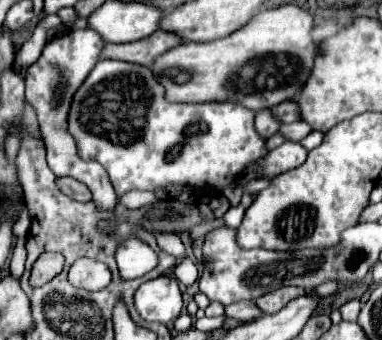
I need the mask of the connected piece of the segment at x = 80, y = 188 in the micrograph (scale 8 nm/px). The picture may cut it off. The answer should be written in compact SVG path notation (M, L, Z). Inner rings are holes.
M57 178L57 186L63 194L71 196L77 202L89 202L91 200L89 188L85 184L81 184L79 180L75 180L75 178Z

